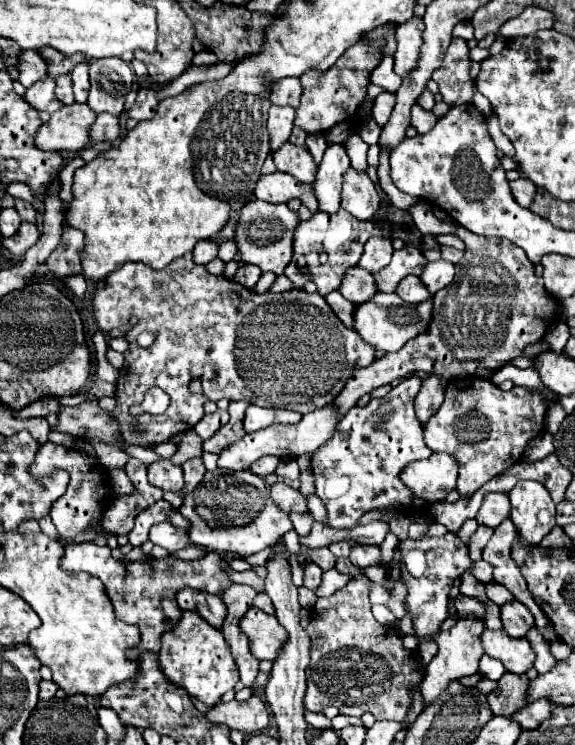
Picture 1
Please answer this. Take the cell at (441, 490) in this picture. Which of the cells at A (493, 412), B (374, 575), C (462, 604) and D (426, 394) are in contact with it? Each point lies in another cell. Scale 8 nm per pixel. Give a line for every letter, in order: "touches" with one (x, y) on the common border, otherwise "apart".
A: touches (456, 462)
B: apart
C: apart
D: apart

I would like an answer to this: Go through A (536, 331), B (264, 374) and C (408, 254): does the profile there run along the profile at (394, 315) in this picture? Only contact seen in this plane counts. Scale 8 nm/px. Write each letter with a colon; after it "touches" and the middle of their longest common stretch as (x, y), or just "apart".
A: touches (417, 334)
B: touches (364, 339)
C: touches (386, 292)

